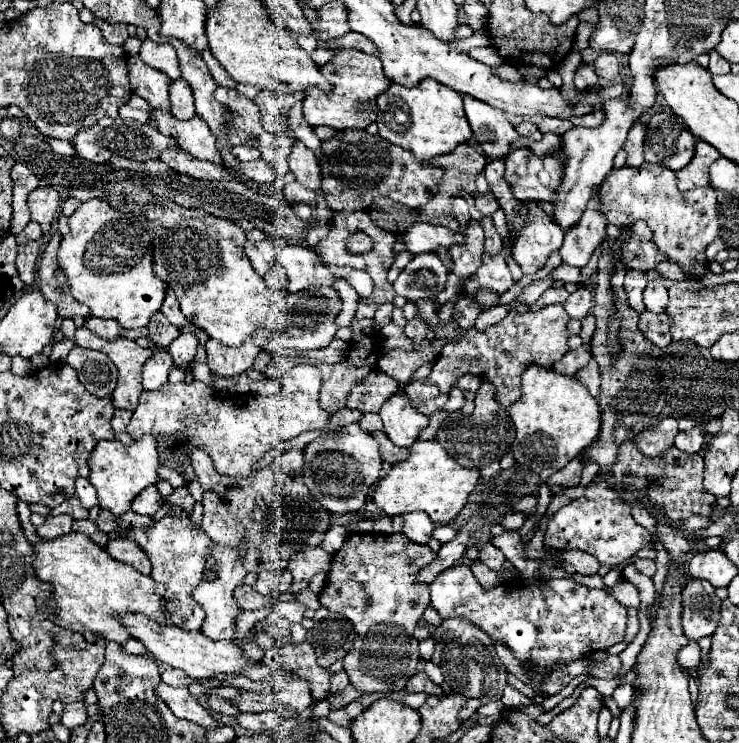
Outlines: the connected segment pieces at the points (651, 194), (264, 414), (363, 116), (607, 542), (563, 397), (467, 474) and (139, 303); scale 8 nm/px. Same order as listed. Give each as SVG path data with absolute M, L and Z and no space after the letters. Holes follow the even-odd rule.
M641 164L639 168L621 166L613 168L609 176L605 176L601 190L601 214L607 222L617 226L631 226L637 220L643 220L653 230L653 242L661 252L669 256L671 262L679 264L683 272L691 278L701 278L707 270L707 262L701 264L697 254L705 252L705 248L719 236L719 214L717 214L717 198L711 186L695 188L689 192L677 190L675 172L669 168L661 168L661 164Z
M299 364L291 368L283 378L283 390L273 396L255 394L219 394L215 388L203 382L167 382L165 388L155 392L143 392L139 406L131 416L127 432L139 440L145 434L169 438L169 450L159 462L181 476L185 476L179 462L181 454L191 454L191 448L199 448L213 460L213 468L221 476L249 478L253 464L263 458L265 452L275 448L276 456L283 452L281 444L289 442L309 430L323 430L329 422L329 414L319 406L321 372L317 366ZM183 446L183 448L181 448Z
M339 50L333 60L323 66L323 76L333 86L331 92L311 90L303 100L303 116L311 126L329 126L333 130L367 128L377 116L377 94L391 86L391 80L383 74L379 56L369 56L361 50Z
M593 480L585 486L581 498L563 504L557 512L547 516L544 544L553 550L577 548L597 556L601 564L617 566L633 558L637 550L651 544L651 534L633 520L631 506L619 496L615 484L607 480Z
M531 364L521 380L521 398L507 408L515 424L513 456L519 464L529 466L545 484L551 474L565 468L573 458L591 446L599 434L601 418L595 398L579 384L575 376L561 376L555 370Z
M417 440L409 448L407 460L391 466L387 476L383 476L373 492L373 502L387 514L409 514L415 510L425 512L435 524L449 524L461 508L467 504L469 494L479 482L479 472L459 466L439 442Z
M93 198L77 208L69 218L71 234L61 240L59 246L59 268L63 270L71 294L81 304L87 304L91 316L113 318L121 328L143 328L149 318L161 308L165 298L165 284L153 274L153 254L151 254L151 234L147 232L147 222L141 216L125 214L113 210L105 200Z

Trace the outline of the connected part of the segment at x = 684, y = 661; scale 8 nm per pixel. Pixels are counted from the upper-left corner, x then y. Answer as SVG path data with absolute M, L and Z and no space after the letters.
M689 642L685 648L681 648L679 652L679 664L687 670L691 668L697 668L701 662L701 650L699 650L699 644L697 642Z

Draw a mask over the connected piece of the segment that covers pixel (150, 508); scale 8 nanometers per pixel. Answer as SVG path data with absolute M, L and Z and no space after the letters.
M155 486L145 488L145 492L141 492L141 496L137 496L137 500L133 500L131 510L135 514L145 514L145 516L153 516L163 504L163 496L159 494L159 490Z

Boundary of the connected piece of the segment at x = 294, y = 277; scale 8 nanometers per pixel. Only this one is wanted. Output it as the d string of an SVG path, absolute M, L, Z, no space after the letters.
M285 246L277 256L277 264L287 270L289 292L301 292L313 286L331 286L333 282L329 268L309 246Z

